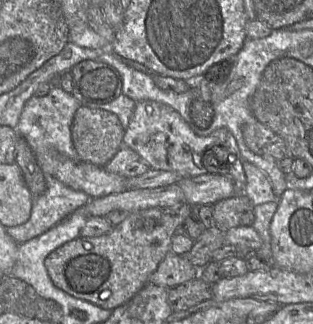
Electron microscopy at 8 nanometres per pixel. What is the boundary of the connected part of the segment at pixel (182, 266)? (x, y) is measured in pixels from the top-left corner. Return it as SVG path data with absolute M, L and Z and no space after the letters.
M168 252L150 275L149 282L155 285L172 288L198 277L199 269L186 256Z

